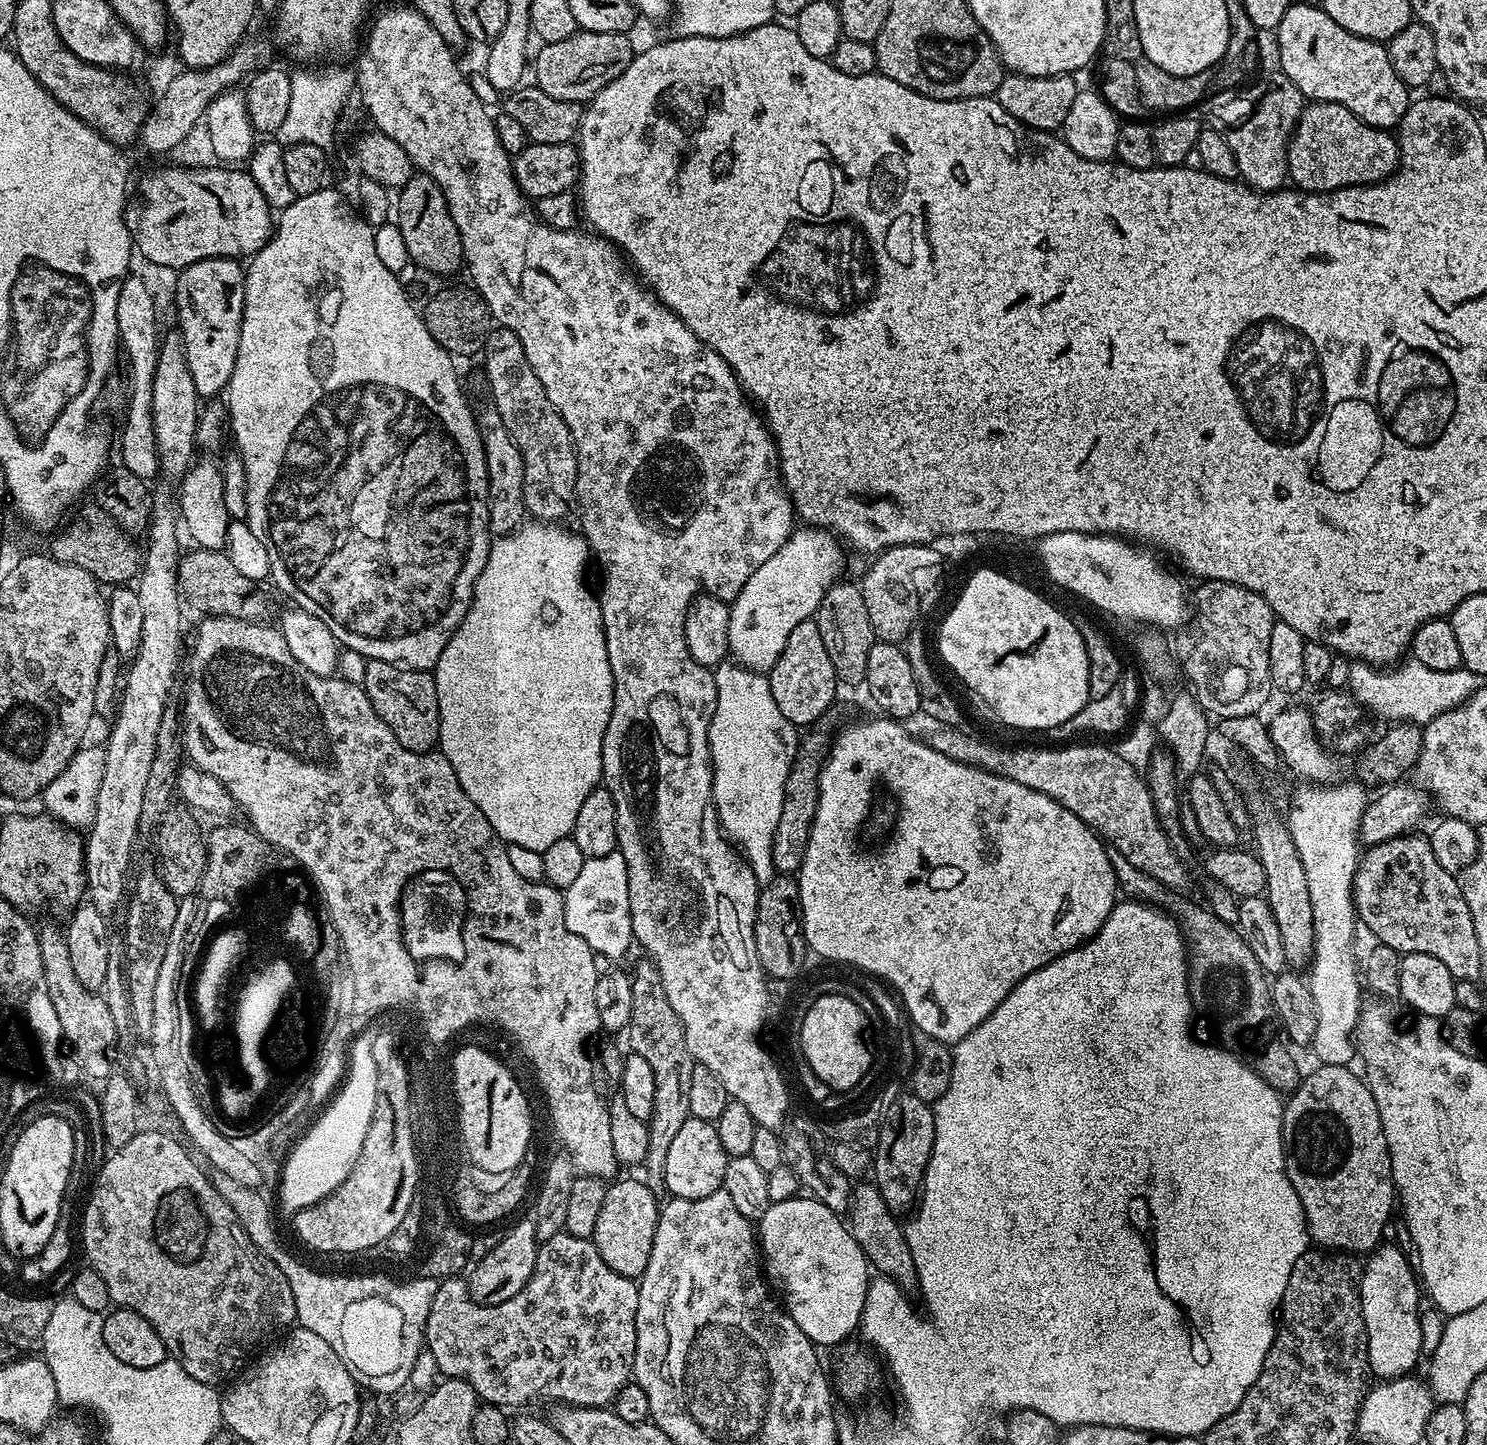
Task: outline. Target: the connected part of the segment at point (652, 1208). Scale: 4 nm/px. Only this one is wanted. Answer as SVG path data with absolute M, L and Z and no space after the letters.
M643 1179L619 1180L612 1182L617 1184L607 1185L591 1242L598 1254L602 1254L602 1262L606 1262L614 1274L639 1278L650 1262L650 1250L654 1246L654 1234L658 1230L662 1204L656 1201L659 1200L657 1193L651 1192Z

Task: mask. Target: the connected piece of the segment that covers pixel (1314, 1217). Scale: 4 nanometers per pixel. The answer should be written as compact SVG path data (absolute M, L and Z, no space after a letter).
M1320 1064L1312 1073L1305 1075L1296 1085L1295 1092L1287 1097L1284 1106L1284 1161L1290 1182L1302 1202L1302 1210L1308 1219L1308 1234L1313 1245L1324 1250L1335 1250L1340 1254L1368 1254L1385 1239L1384 1227L1392 1216L1392 1204L1397 1203L1396 1184L1392 1180L1390 1154L1386 1146L1386 1134L1382 1130L1382 1118L1378 1114L1378 1102L1374 1102L1374 1094L1368 1089L1367 1083L1351 1072L1351 1067Z

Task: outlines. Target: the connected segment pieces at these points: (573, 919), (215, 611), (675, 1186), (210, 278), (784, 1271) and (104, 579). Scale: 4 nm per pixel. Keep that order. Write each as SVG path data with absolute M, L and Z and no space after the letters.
M619 850L606 854L602 858L587 857L582 866L578 878L570 882L568 888L563 889L564 893L564 921L566 930L570 934L578 934L586 946L595 952L597 957L608 960L616 960L619 956L624 956L628 952L628 947L633 947L632 923L630 922L630 912L628 910L628 875L626 874L626 862L622 858Z
M193 547L192 552L185 551L180 557L177 566L177 586L179 588L183 603L189 608L197 608L198 611L204 612L205 617L209 616L233 616L239 620L249 622L255 621L256 616L256 599L260 596L261 581L246 578L246 574L238 571L238 566L228 557L227 551L219 548L198 548Z
M689 1119L682 1122L674 1142L670 1142L670 1151L666 1153L666 1170L664 1186L677 1200L693 1200L706 1198L710 1194L721 1191L726 1178L726 1166L729 1157L722 1150L722 1142L718 1138L718 1130L711 1120Z
M219 256L194 262L179 269L177 278L174 316L180 319L178 331L184 339L186 366L190 366L190 378L194 378L196 396L214 398L227 389L234 374L234 362L238 358L238 342L244 317L244 274L246 268L239 259Z
M797 1194L794 1198L790 1198L786 1202L772 1204L766 1210L766 1214L762 1214L762 1218L758 1222L758 1248L762 1253L762 1268L766 1273L767 1283L775 1289L778 1296L778 1291L780 1291L781 1297L779 1296L779 1299L782 1301L784 1311L787 1312L790 1318L794 1318L798 1330L802 1330L802 1334L806 1334L806 1338L810 1338L813 1344L817 1346L823 1346L823 1344L840 1344L851 1332L855 1333L859 1329L862 1310L866 1306L866 1294L868 1293L870 1283L870 1275L868 1276L870 1265L866 1254L863 1253L862 1247L855 1241L854 1234L849 1228L849 1225L834 1210L830 1210L830 1207L808 1194Z
M95 502L83 504L79 505L81 508L77 510L76 517L68 525L65 523L55 533L57 536L49 542L47 551L55 560L82 566L82 570L89 572L101 585L123 585L120 584L123 580L128 580L131 576L133 579L141 570L141 545L136 545L132 541L135 539L129 533L124 532L122 526L114 522L114 518L110 518L110 514L106 514L106 510L99 504Z

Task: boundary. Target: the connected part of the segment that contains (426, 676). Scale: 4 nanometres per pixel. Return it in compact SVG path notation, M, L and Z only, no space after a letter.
M368 660L365 665L362 687L378 718L382 718L382 722L394 730L394 738L398 738L406 750L433 751L440 743L440 711L435 675L431 671L419 672L381 660Z

